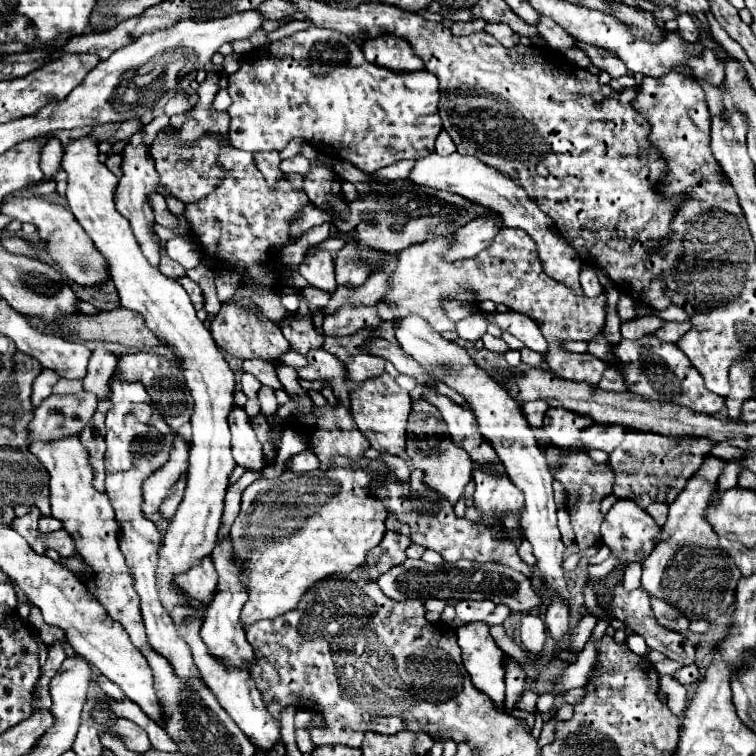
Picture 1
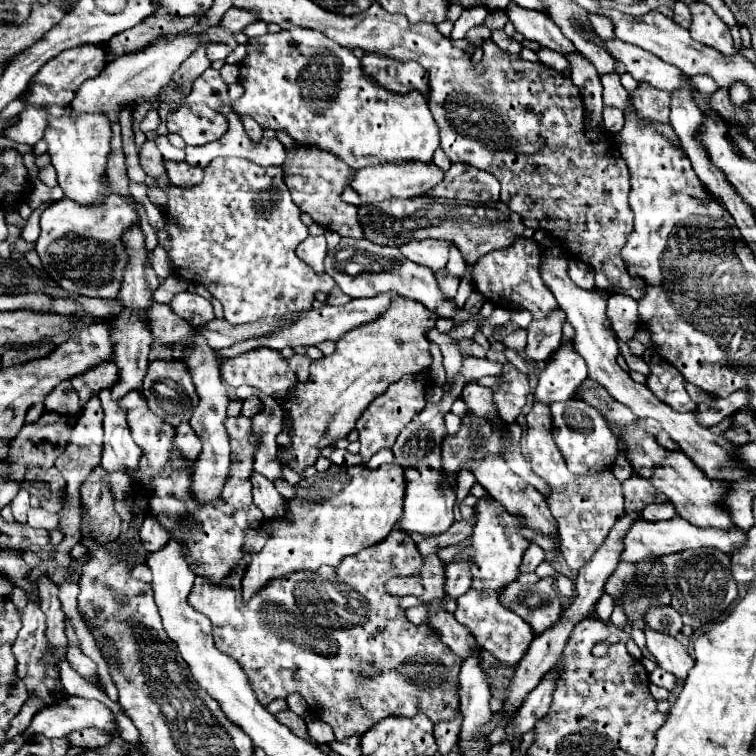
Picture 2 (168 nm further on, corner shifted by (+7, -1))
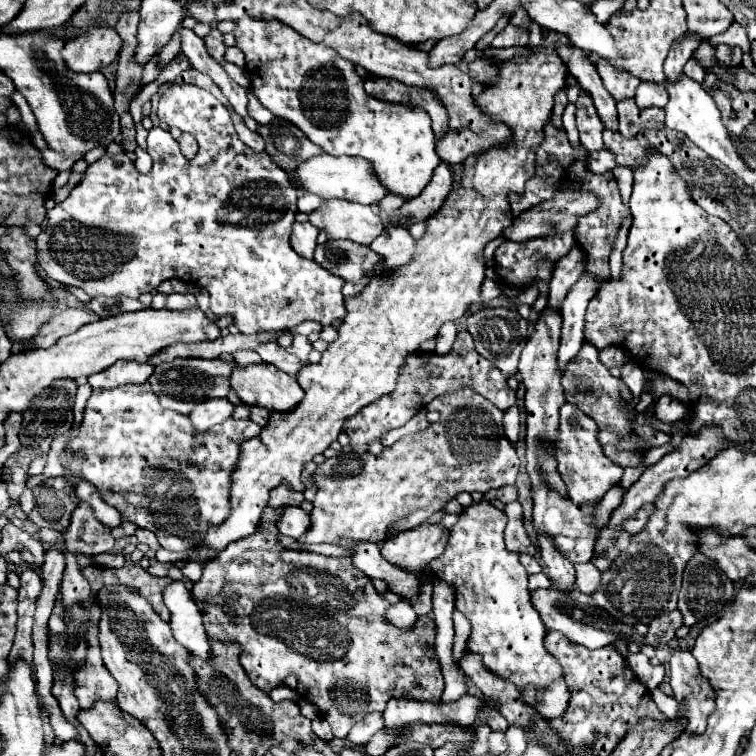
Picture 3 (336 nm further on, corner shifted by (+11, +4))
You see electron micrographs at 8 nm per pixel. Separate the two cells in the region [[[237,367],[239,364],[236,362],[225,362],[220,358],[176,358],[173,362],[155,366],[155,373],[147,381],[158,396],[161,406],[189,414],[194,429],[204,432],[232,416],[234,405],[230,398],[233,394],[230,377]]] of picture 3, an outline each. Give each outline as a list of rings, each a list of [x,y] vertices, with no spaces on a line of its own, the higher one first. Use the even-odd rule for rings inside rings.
[[[176,358],[173,362],[155,366],[155,373],[152,373],[147,381],[158,396],[161,406],[181,414],[190,414],[197,404],[206,402],[210,398],[232,396],[233,388],[230,377],[237,367],[239,367],[239,364],[236,364],[236,362],[225,362],[220,358]]]
[[[210,398],[206,402],[197,404],[193,412],[189,414],[189,418],[197,432],[204,432],[221,424],[221,422],[225,422],[227,418],[232,416],[233,412],[232,398]]]

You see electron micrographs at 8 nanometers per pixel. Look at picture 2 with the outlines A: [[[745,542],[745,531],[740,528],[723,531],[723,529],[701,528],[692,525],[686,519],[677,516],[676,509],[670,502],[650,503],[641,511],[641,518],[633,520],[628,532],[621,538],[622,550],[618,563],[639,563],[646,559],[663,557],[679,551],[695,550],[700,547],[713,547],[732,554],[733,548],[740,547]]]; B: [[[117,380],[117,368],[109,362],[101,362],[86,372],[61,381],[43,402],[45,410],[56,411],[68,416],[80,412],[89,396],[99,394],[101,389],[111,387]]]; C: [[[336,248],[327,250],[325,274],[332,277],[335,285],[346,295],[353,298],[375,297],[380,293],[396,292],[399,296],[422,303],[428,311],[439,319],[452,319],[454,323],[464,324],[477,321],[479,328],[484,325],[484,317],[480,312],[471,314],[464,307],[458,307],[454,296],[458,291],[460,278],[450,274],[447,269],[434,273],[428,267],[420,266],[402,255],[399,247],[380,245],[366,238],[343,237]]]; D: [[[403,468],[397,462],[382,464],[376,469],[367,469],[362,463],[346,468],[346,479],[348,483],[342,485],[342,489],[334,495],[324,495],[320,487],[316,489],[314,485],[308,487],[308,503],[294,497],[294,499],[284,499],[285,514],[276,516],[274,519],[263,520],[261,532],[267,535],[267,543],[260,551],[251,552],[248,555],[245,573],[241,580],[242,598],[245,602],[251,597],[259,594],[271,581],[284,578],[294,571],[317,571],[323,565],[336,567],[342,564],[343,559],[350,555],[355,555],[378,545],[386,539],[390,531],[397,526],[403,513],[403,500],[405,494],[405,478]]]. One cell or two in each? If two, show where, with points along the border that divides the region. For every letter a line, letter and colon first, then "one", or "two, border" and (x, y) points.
A: two, border (676, 516), (654, 521), (640, 518)
B: two, border (69, 380), (68, 382), (79, 397), (81, 407)
C: two, border (434, 273), (433, 275), (439, 288), (445, 295), (452, 298)
D: one

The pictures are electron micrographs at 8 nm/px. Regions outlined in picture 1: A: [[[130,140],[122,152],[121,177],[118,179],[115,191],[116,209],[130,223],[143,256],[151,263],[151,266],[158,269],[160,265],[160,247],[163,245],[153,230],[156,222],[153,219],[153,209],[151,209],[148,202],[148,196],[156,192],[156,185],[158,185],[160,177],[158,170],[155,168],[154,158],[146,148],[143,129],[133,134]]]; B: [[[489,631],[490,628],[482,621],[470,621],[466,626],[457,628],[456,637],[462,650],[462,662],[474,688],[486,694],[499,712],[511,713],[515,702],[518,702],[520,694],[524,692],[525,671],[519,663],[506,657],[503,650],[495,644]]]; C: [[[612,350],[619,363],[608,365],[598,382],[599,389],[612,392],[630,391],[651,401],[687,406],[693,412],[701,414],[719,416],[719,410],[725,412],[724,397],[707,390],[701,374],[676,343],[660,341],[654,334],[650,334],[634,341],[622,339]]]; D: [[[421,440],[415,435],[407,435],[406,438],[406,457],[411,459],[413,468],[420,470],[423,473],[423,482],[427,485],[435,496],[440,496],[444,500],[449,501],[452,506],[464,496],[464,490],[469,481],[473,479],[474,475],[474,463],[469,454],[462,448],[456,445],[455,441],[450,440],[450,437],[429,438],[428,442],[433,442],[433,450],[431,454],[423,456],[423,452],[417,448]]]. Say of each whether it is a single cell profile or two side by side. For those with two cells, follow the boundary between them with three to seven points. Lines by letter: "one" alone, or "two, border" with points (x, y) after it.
A: one
B: two, border (506, 657), (503, 661), (503, 681), (505, 685), (505, 693), (503, 695), (504, 710)
C: two, border (615, 367), (623, 375), (629, 390)
D: one

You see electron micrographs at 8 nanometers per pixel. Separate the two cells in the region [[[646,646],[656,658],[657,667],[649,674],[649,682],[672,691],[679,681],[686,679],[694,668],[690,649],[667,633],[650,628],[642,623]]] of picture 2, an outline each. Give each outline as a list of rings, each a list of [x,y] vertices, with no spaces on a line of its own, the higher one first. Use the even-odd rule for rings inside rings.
[[[642,623],[642,630],[646,646],[656,658],[657,665],[665,671],[673,673],[678,680],[685,680],[689,671],[694,668],[690,649],[686,649],[680,641],[667,633],[650,628],[646,623]]]
[[[659,666],[649,674],[649,682],[668,691],[672,691],[679,681],[673,673],[669,673],[669,671],[665,671]]]

